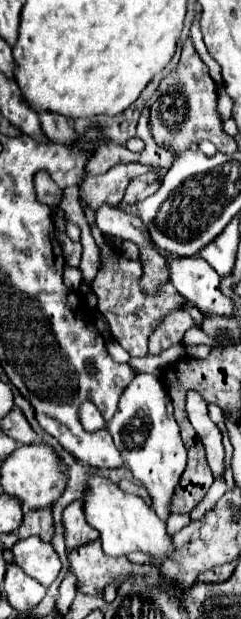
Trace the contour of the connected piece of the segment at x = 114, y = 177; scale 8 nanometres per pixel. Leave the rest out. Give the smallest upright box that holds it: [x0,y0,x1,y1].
[80,163,166,207]

